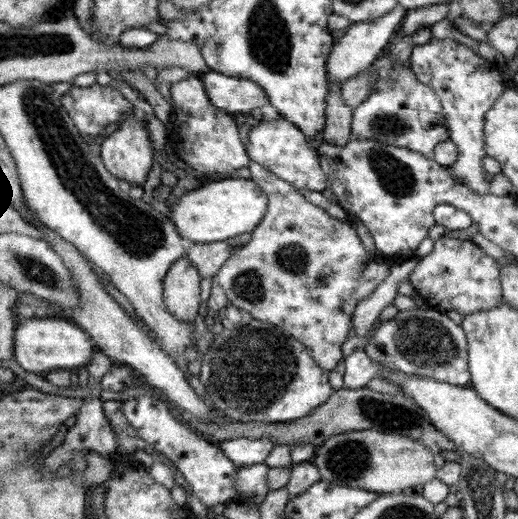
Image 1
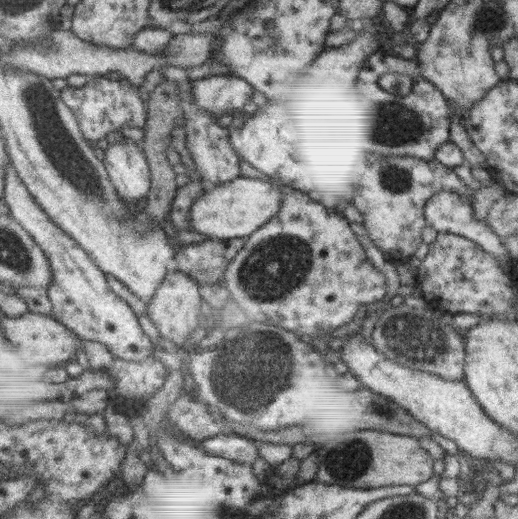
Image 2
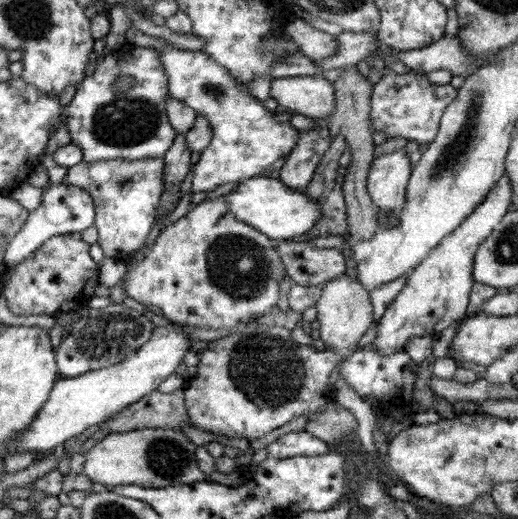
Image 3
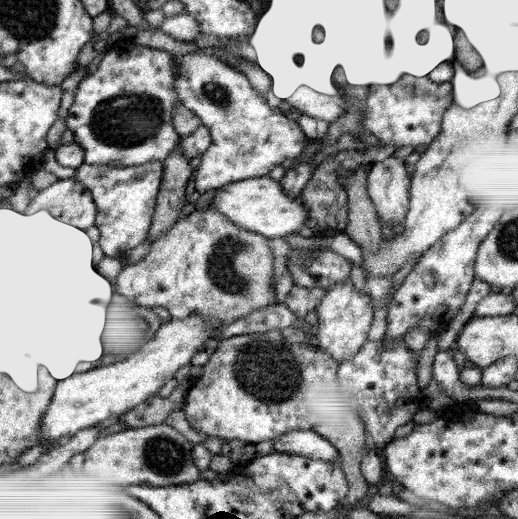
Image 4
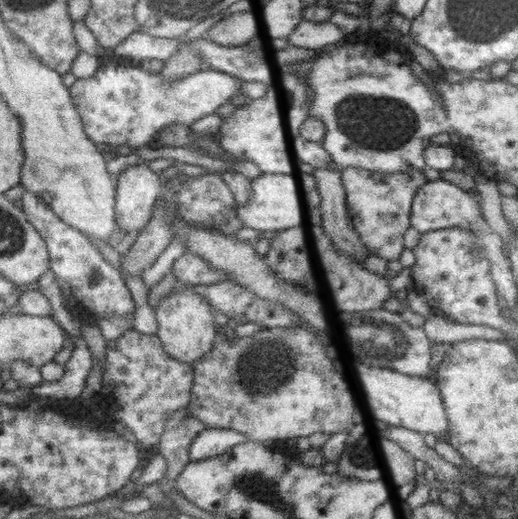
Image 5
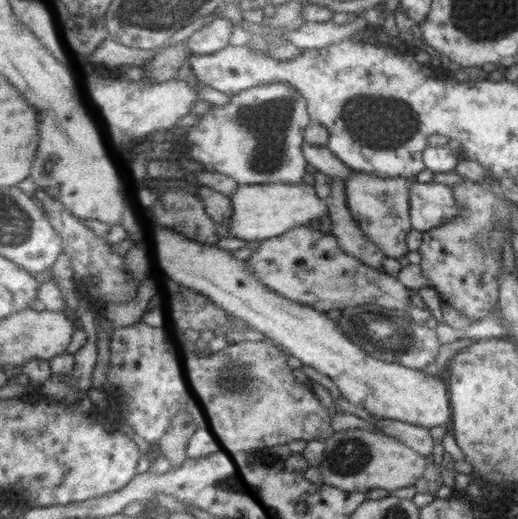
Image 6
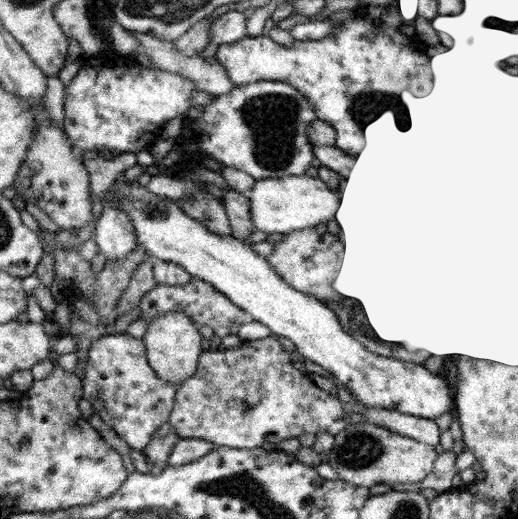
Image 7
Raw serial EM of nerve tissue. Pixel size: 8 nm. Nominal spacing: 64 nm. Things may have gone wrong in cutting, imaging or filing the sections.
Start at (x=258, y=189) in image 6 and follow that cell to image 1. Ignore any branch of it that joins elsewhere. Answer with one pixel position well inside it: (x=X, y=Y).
(x=235, y=206)

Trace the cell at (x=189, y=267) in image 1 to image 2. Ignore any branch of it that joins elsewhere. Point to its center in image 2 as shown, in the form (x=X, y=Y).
(x=175, y=310)

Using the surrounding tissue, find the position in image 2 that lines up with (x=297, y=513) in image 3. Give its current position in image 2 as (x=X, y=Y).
(x=220, y=513)

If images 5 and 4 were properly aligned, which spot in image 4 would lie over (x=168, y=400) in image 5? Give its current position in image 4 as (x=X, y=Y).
(x=360, y=403)

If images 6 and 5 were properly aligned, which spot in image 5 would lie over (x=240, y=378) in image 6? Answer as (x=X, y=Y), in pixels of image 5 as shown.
(x=269, y=368)

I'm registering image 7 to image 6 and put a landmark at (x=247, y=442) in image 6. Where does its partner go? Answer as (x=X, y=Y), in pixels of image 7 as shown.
(x=257, y=437)

